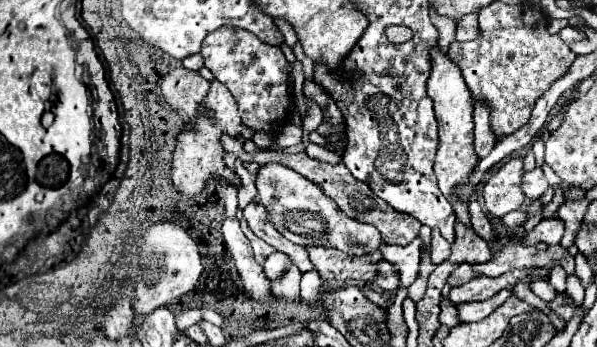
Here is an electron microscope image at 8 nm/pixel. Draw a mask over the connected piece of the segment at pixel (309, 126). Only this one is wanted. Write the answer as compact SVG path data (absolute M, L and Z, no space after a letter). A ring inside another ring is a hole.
M305 97L309 106L308 114L303 119L303 143L309 143L309 133L316 131L323 121L321 108L312 99Z

